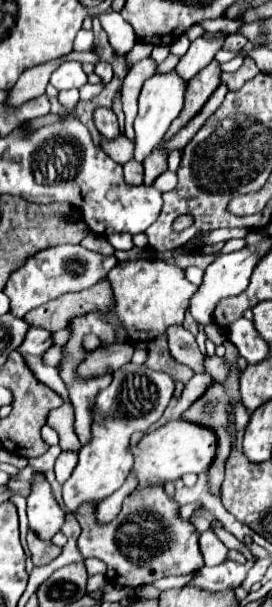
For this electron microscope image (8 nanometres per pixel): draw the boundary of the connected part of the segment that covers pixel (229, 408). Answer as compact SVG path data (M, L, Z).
M224 341L224 347L226 347L226 363L230 365L230 371L228 371L228 379L224 383L220 381L212 381L210 387L204 391L204 395L200 399L196 399L192 403L192 407L182 413L182 419L184 421L190 421L190 423L198 423L202 427L208 427L216 433L216 457L214 461L210 463L206 475L208 475L208 489L212 495L220 497L220 485L224 481L224 463L226 463L226 457L230 455L230 441L232 441L232 435L228 433L228 425L230 425L230 419L234 419L234 409L236 409L236 403L242 399L240 397L240 369L236 367L236 359L238 359L238 349L234 343L230 341Z

